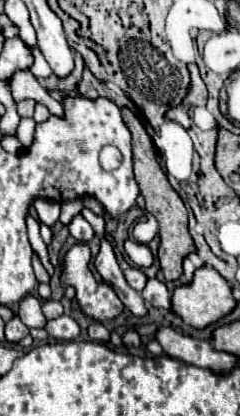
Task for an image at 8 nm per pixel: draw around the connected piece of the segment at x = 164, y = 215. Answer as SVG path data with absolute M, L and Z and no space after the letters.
M122 107L122 117L124 117L124 123L128 125L128 129L132 133L134 173L136 173L136 181L140 185L140 191L142 191L142 197L144 197L144 203L146 203L146 211L152 213L156 217L156 221L160 223L160 247L158 247L160 269L162 269L166 281L174 281L182 275L182 259L190 251L194 251L192 237L188 233L188 211L186 211L182 199L178 197L178 193L170 187L170 183L168 183L160 163L158 163L152 137L148 135L148 131L140 123L140 119L128 107Z

